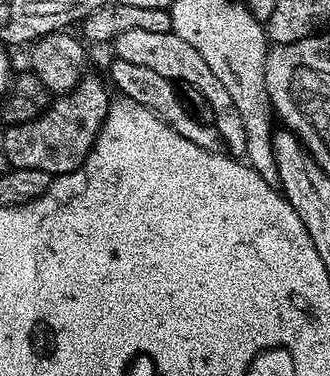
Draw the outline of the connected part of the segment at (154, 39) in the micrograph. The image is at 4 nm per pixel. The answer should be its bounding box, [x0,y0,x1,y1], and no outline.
[112,30,248,158]

